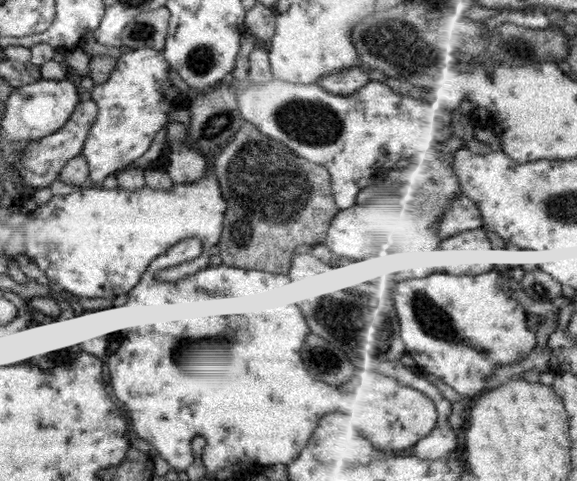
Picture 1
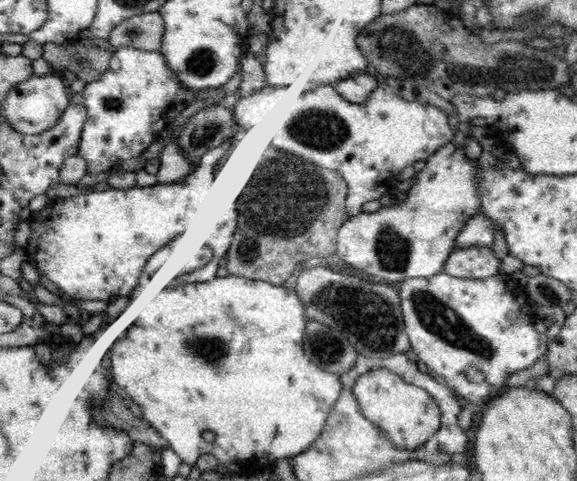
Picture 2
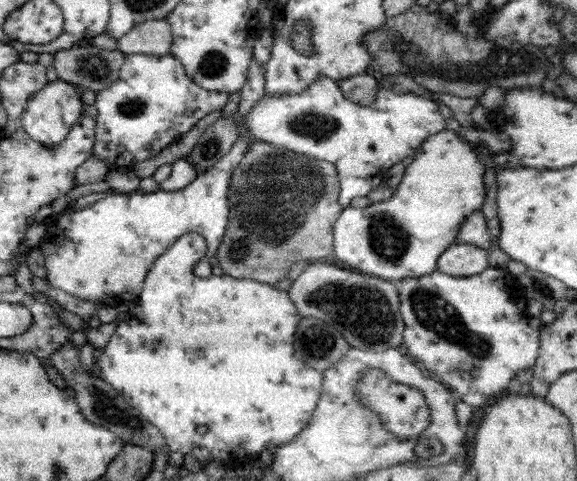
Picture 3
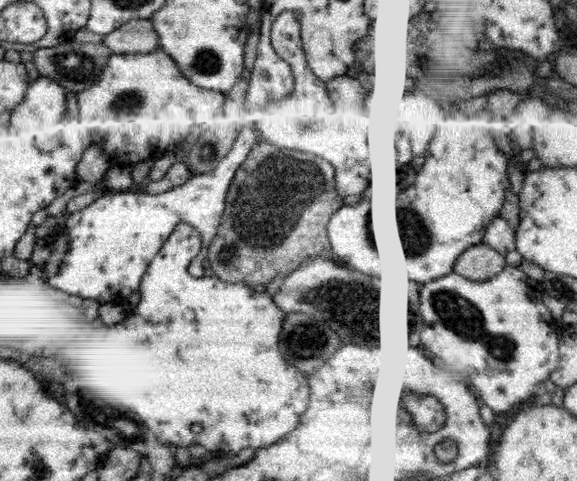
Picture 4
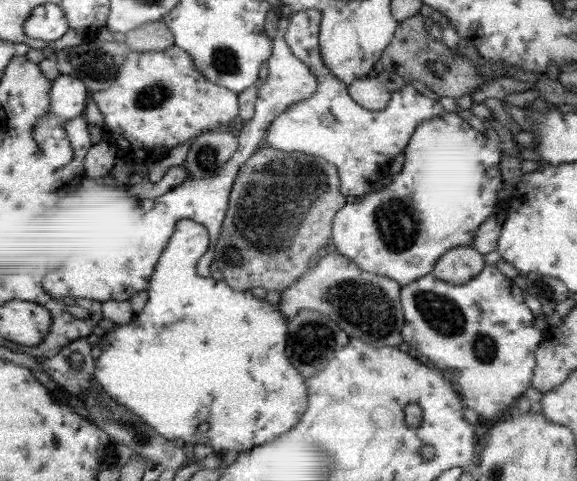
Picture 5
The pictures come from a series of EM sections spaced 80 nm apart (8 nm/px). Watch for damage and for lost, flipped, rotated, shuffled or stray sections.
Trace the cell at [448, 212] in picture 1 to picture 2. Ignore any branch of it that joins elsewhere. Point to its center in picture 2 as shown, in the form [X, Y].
[479, 231]

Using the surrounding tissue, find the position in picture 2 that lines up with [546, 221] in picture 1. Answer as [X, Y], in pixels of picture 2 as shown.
[554, 234]

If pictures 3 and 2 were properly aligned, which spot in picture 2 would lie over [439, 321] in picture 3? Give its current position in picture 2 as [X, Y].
[444, 325]

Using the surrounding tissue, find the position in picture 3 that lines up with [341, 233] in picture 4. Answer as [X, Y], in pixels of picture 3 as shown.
[346, 234]

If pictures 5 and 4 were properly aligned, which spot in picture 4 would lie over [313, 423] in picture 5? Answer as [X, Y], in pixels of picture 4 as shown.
[309, 422]

